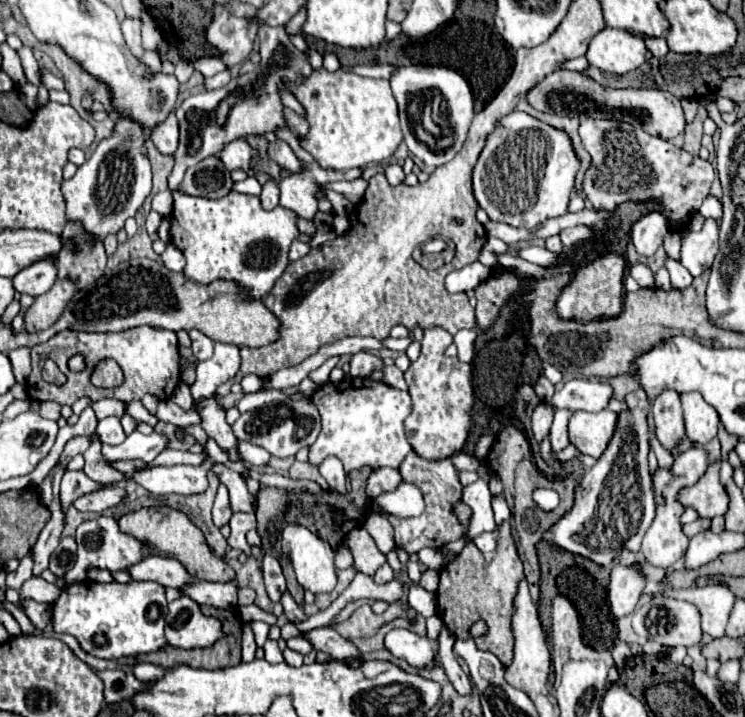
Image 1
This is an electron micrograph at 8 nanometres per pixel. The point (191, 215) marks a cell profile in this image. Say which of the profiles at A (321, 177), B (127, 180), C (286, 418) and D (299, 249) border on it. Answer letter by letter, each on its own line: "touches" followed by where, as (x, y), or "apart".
A: touches (290, 210)
B: apart
C: apart
D: touches (289, 249)

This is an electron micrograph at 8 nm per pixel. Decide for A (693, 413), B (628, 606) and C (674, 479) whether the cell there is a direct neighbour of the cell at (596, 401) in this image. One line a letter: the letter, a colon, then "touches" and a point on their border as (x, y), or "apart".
A: apart
B: apart
C: apart

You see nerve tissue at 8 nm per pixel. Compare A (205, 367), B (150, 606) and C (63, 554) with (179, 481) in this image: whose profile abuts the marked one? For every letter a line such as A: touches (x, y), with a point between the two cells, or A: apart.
A: apart
B: apart
C: apart

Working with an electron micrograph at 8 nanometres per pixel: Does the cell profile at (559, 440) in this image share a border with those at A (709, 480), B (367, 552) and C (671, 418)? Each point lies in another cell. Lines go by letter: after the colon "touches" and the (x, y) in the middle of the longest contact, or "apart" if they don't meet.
A: apart
B: apart
C: apart

